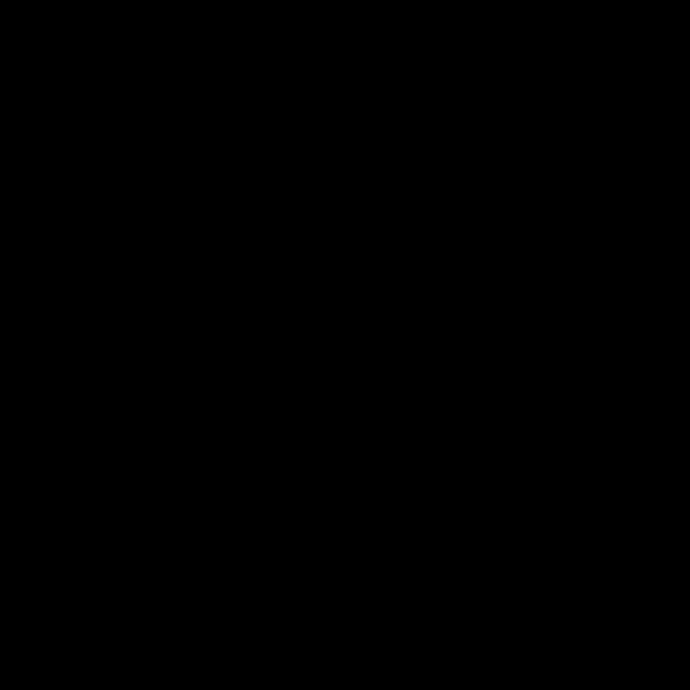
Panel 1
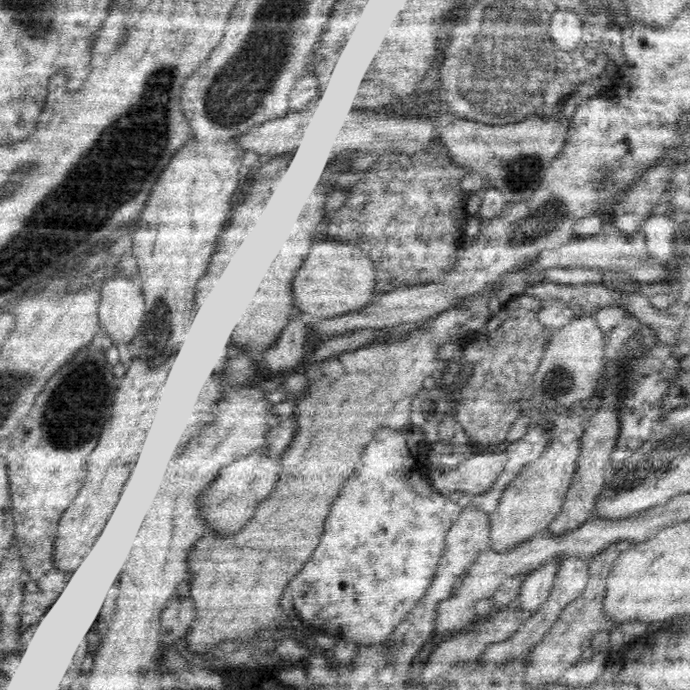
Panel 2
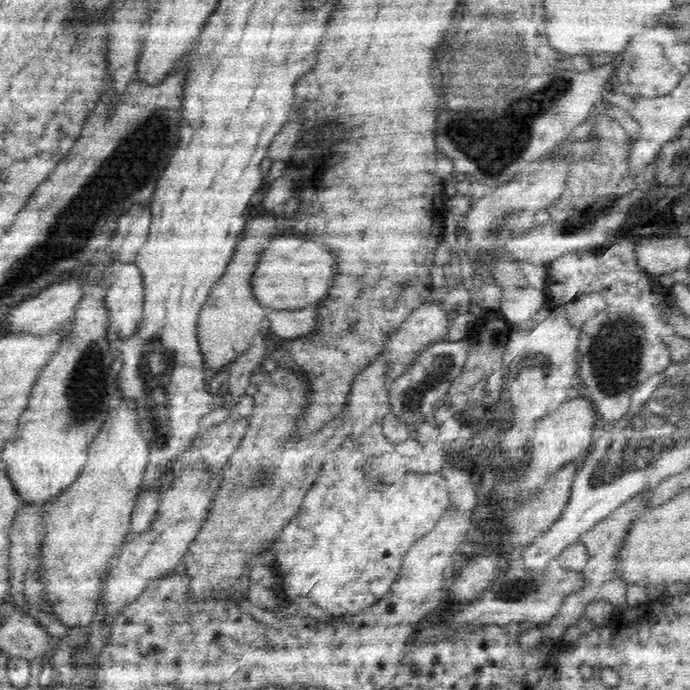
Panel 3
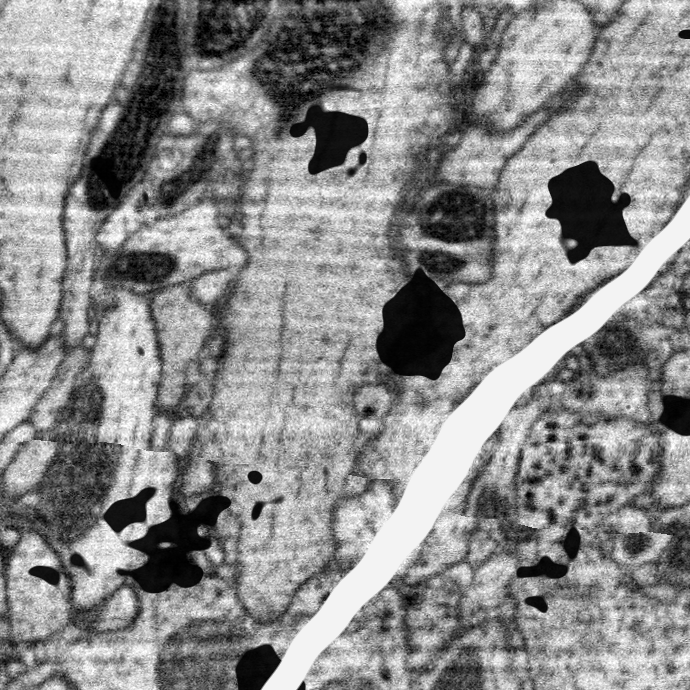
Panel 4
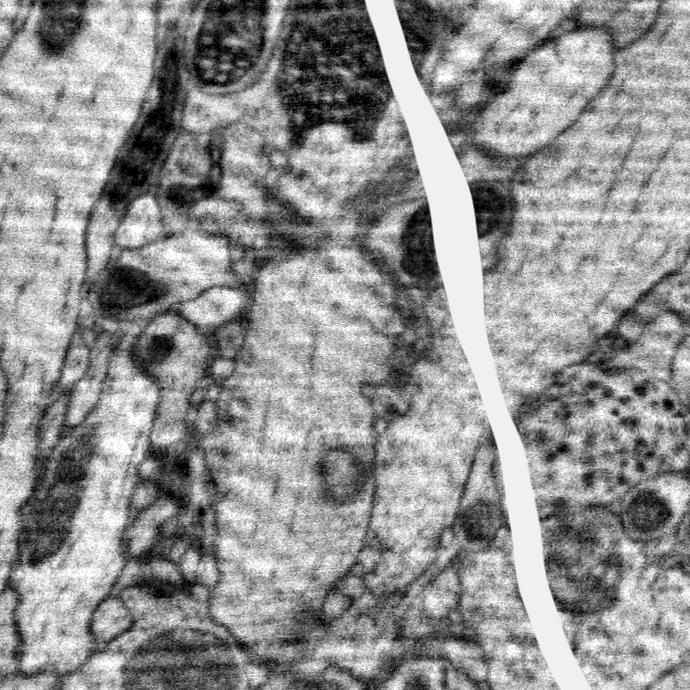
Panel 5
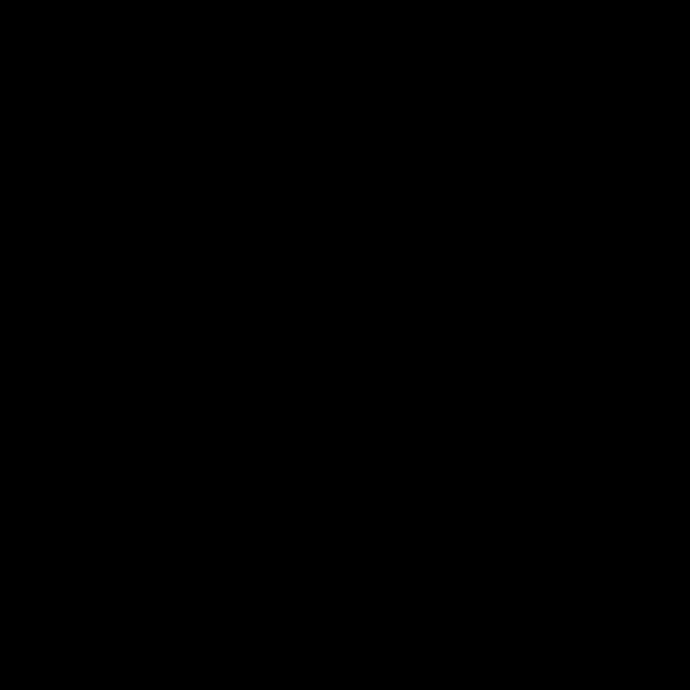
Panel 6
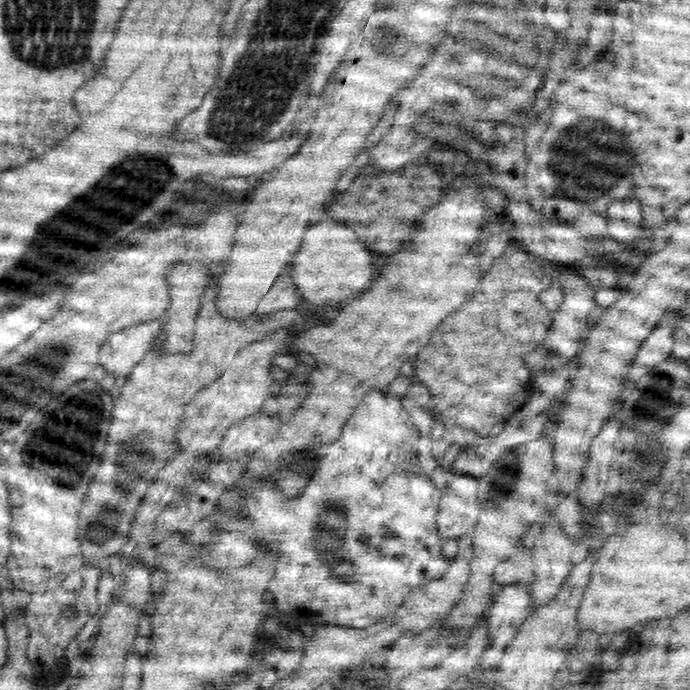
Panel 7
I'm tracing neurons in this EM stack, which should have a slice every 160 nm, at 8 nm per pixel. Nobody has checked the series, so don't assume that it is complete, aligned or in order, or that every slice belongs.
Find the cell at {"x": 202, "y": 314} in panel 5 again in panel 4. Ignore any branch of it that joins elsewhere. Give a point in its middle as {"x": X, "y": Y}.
{"x": 208, "y": 287}

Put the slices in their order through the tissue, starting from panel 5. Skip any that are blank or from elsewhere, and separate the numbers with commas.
5, 4, 3, 2, 7

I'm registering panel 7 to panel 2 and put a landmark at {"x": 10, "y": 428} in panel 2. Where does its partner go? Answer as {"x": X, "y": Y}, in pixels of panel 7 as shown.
{"x": 9, "y": 439}

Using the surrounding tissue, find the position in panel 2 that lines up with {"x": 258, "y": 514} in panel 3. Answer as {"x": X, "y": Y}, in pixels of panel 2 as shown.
{"x": 288, "y": 520}

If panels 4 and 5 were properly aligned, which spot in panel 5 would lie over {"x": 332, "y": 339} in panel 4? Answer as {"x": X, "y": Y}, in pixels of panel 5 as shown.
{"x": 350, "y": 357}

